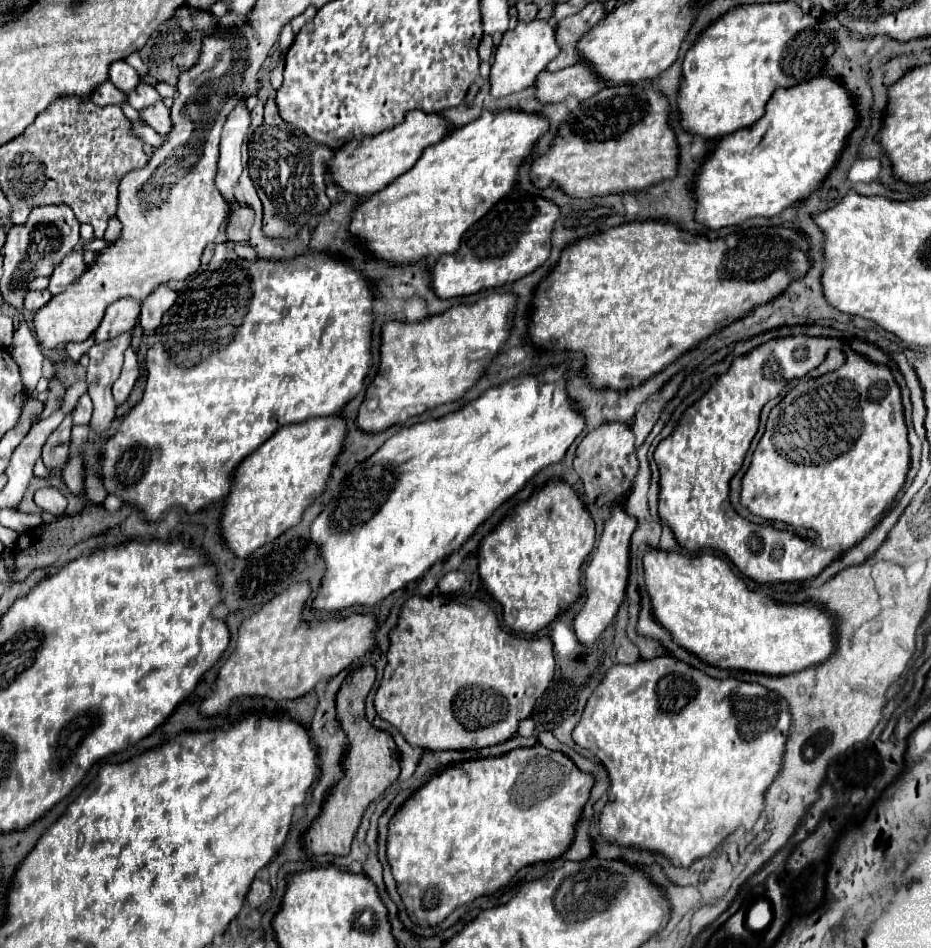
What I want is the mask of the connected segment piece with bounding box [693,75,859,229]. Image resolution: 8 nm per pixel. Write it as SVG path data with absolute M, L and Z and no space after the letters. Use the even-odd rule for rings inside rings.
M821 75L789 89L777 89L765 107L765 115L755 125L719 139L715 149L709 153L693 187L697 201L697 221L711 229L721 229L739 225L751 217L775 217L793 203L807 199L821 187L823 179L837 165L839 153L845 149L845 143L851 131L857 127L857 121L859 113L855 109L853 95L847 93L839 79Z

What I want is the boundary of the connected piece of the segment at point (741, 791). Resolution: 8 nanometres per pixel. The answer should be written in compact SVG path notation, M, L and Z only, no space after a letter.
M671 655L611 667L573 729L573 741L593 751L609 771L609 803L599 817L601 835L623 847L663 853L675 865L689 867L737 829L751 831L763 813L767 789L783 769L791 723L789 703L775 691L739 679L713 679Z

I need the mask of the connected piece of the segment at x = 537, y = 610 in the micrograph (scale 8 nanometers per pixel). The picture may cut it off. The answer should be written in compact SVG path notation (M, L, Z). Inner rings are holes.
M551 481L541 491L519 503L493 533L479 545L479 575L485 589L503 605L505 623L515 631L537 633L547 627L557 615L569 609L581 597L581 565L595 543L595 523L589 511L579 501L575 489L565 481Z

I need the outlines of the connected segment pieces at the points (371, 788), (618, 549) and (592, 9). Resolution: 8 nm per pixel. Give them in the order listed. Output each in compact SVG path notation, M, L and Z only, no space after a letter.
M363 665L343 681L337 693L337 717L347 733L349 749L343 761L345 769L343 781L339 781L335 793L327 797L319 817L311 823L305 835L305 847L315 855L333 855L333 857L349 855L349 847L361 825L363 813L399 777L399 753L393 743L393 737L387 731L373 727L365 717L365 699L373 689L375 677L377 677L375 667Z
M615 507L613 515L609 521L605 521L603 535L599 539L597 551L593 553L591 563L585 569L585 587L587 587L587 601L583 609L575 617L575 633L581 643L593 643L605 627L613 621L617 609L621 607L625 599L625 589L627 589L627 579L629 579L629 545L631 545L631 535L637 529L635 517L625 513L623 507Z
M591 3L583 11L579 11L575 17L567 17L567 19L559 21L557 37L559 37L561 53L559 53L559 57L555 57L555 61L551 61L551 65L547 65L547 71L559 71L559 69L581 63L583 59L577 49L577 43L601 19L605 19L605 15L607 15L607 9L601 3Z

